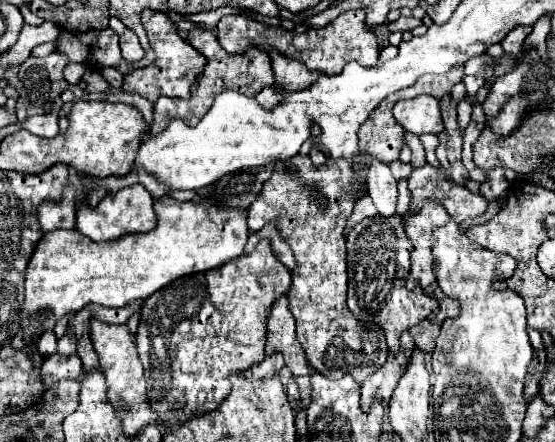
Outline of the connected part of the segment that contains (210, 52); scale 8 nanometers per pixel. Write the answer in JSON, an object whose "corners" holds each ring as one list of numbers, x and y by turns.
{"corners":[[201,27,191,29,189,35,187,35,187,41,199,53,203,53,207,57,207,65,205,65,203,73,199,75,199,81,197,81,197,85,195,85,189,99,173,99,173,97,159,97,157,99,157,103,153,107,153,125,149,129,151,135,161,133,169,125,169,121,175,119,175,117,181,117,187,125,195,125,209,111,215,95,225,91,225,89,233,89,233,91,239,91,247,97,255,97,255,93,259,93,263,87,271,87,275,83,273,81,273,71,271,71,271,59,259,47,249,47,249,51,245,51,245,55,229,55,217,43,215,33,211,33,207,29,201,29]]}

